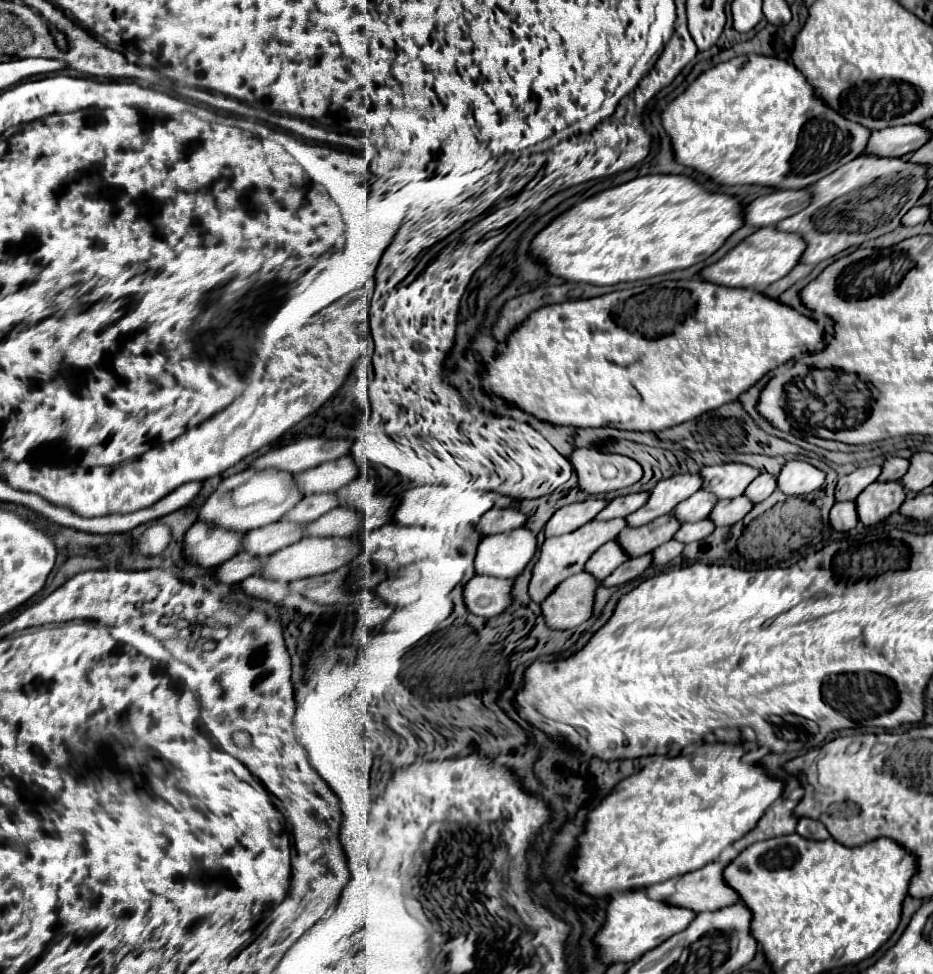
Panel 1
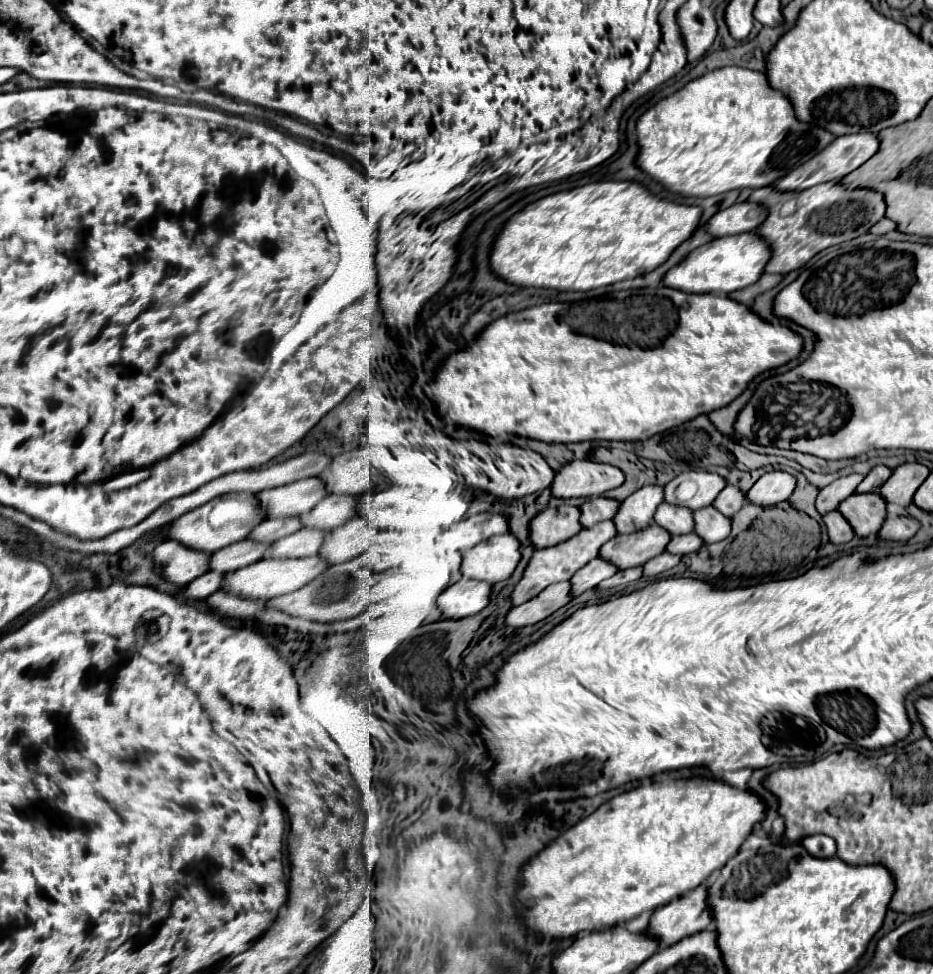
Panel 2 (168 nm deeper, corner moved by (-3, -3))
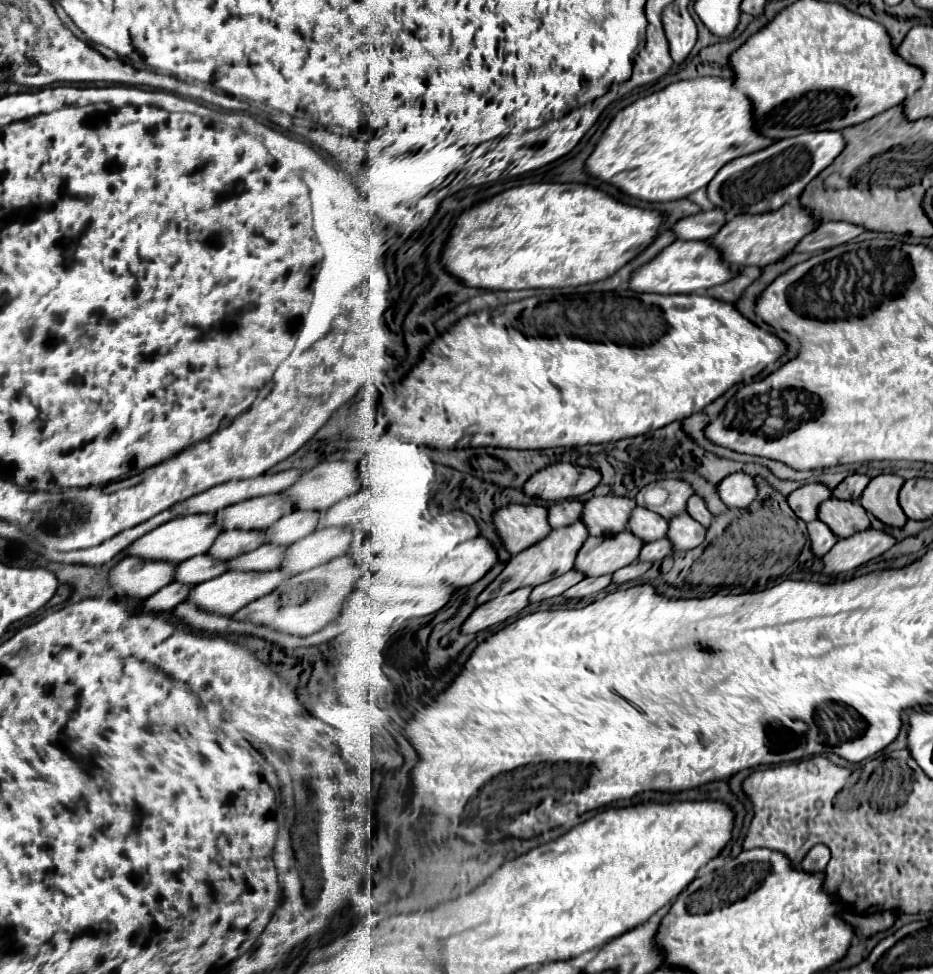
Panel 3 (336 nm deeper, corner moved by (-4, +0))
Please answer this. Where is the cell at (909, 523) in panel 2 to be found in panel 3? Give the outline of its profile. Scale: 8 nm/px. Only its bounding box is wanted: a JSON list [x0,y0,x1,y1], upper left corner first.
[824,530,894,574]

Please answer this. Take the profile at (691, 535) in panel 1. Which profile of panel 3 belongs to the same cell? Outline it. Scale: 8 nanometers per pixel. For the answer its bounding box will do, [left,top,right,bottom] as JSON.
[638,538,672,562]

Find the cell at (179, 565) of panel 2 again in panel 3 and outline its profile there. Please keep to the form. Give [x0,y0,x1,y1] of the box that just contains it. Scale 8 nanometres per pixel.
[108,558,176,598]

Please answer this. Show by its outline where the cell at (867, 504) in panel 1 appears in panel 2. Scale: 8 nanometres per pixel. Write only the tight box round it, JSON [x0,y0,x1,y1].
[837,493,887,537]

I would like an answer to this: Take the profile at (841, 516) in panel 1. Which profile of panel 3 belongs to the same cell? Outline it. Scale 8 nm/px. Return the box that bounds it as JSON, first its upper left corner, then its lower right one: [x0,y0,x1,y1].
[808,520,836,556]

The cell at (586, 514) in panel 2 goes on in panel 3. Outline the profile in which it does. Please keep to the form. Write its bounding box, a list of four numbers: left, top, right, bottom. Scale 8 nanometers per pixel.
[546,500,582,528]

